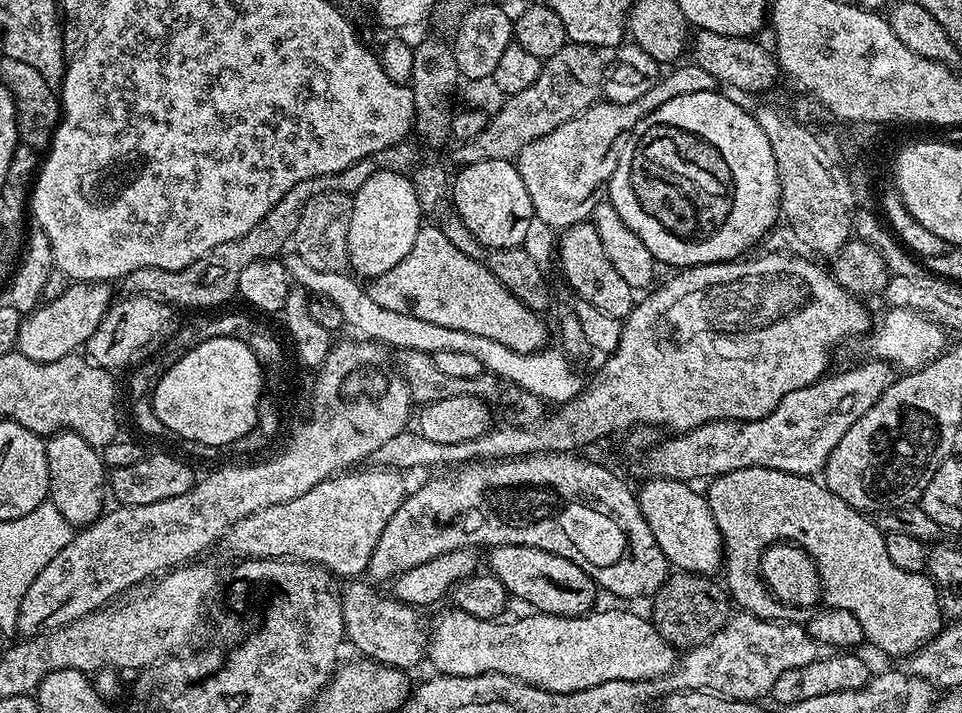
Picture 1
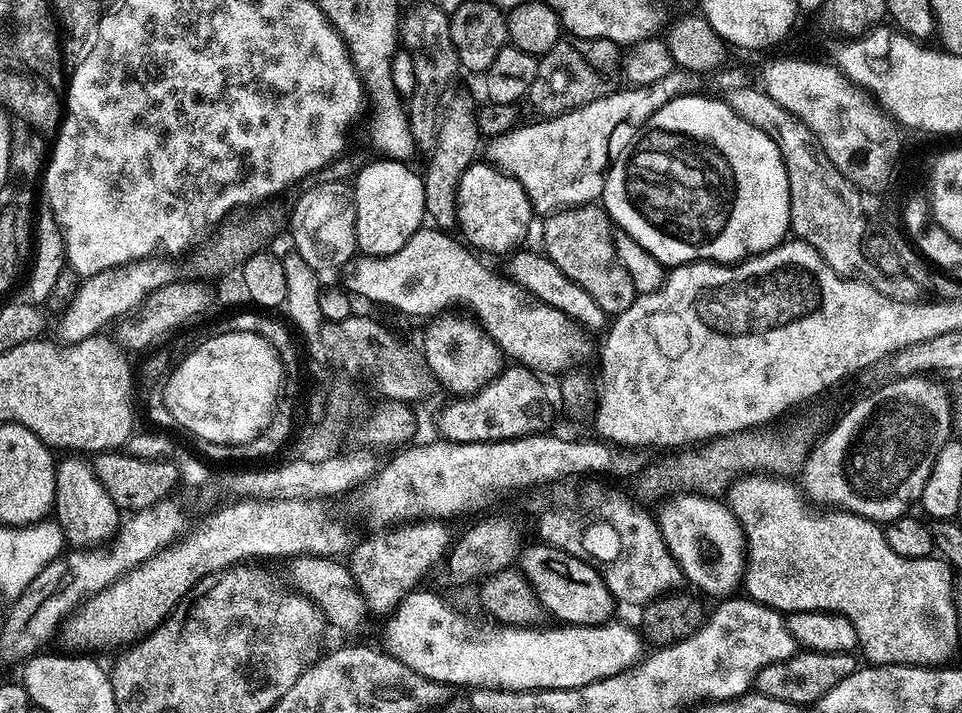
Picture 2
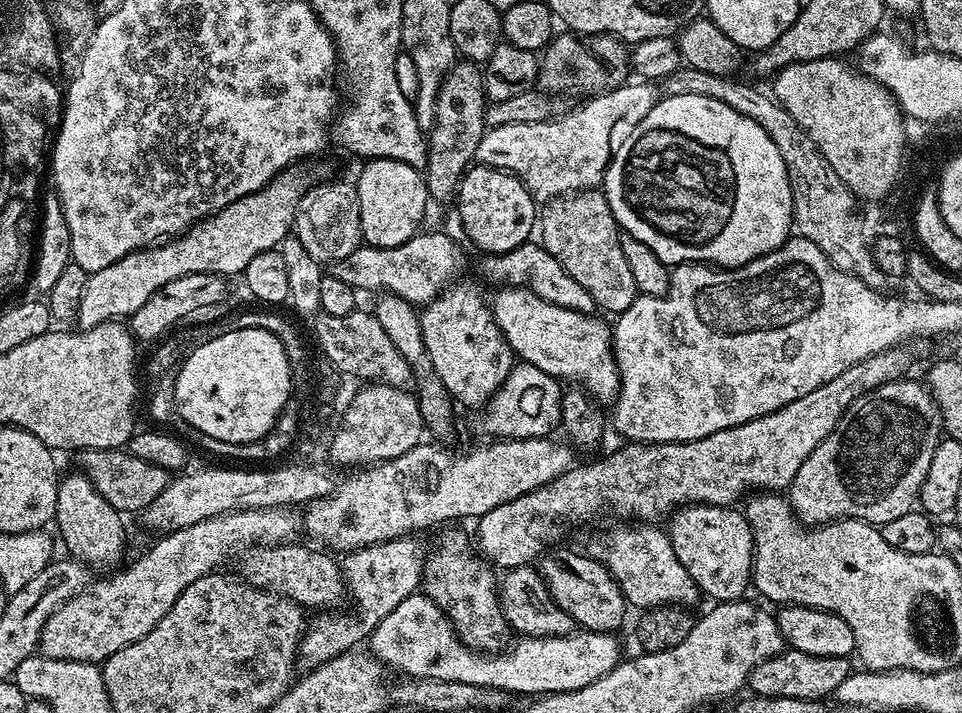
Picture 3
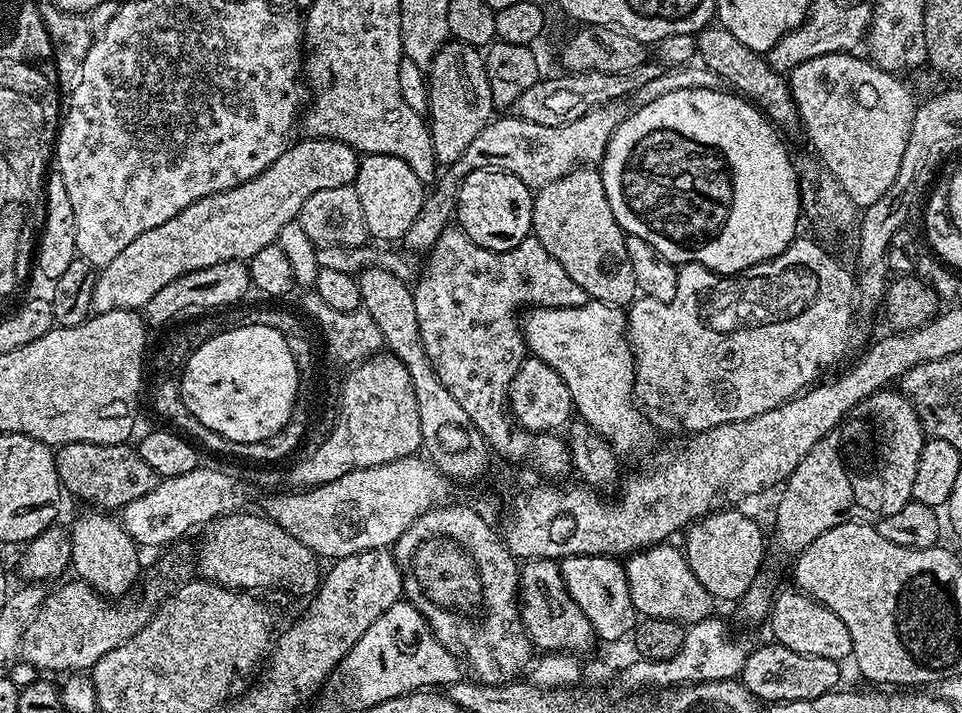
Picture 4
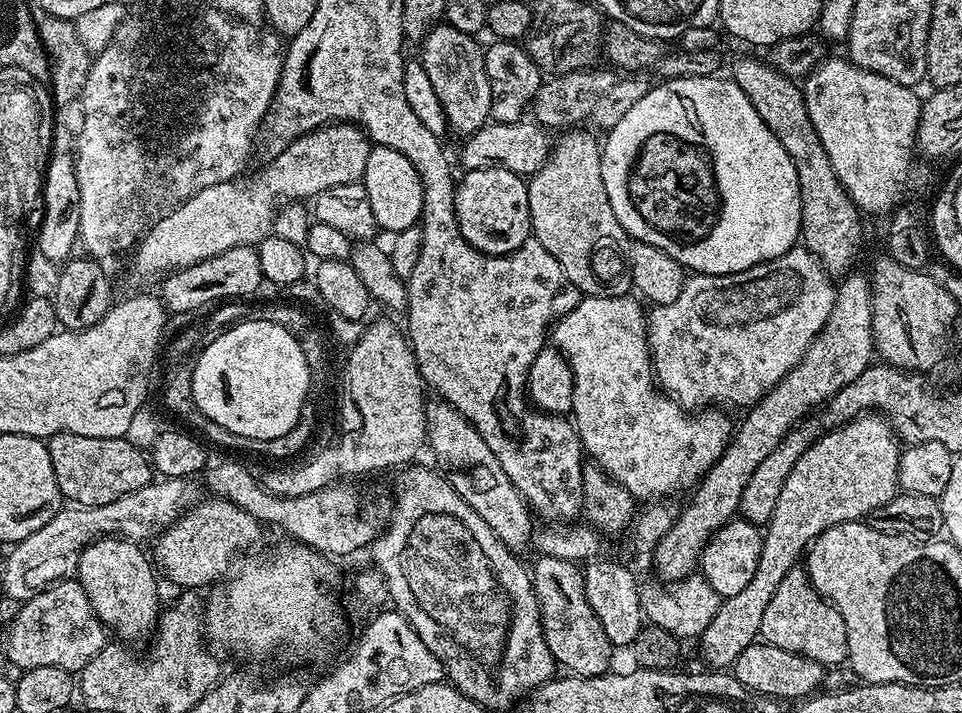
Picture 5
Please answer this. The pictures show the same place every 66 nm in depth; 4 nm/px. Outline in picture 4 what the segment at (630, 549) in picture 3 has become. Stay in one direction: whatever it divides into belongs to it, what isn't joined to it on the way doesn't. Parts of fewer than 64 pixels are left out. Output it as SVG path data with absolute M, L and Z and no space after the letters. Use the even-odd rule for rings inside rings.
M675 543L656 544L633 552L624 564L626 578L629 580L630 596L637 613L644 618L666 618L685 626L691 626L709 619L713 615L714 597L694 578L688 558Z

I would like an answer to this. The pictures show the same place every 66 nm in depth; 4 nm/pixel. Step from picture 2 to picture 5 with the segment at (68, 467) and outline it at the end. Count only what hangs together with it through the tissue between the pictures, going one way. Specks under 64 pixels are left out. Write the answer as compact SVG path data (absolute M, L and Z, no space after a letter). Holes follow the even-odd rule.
M97 538L84 547L76 567L76 576L86 590L86 598L90 598L94 614L105 629L116 628L115 639L120 642L147 641L155 633L162 611L153 561L140 548L139 543L127 538Z

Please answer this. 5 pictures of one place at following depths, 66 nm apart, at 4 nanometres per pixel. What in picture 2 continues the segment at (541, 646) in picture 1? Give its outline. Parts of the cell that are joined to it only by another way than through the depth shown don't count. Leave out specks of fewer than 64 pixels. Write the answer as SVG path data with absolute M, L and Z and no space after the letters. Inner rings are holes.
M417 590L401 600L394 609L392 645L390 651L398 662L408 664L410 670L439 684L465 684L472 690L503 690L506 692L535 692L550 688L581 688L599 680L625 672L641 659L642 636L628 624L607 622L598 625L561 623L556 628L532 628L499 622L475 624L456 608L451 608L440 596Z

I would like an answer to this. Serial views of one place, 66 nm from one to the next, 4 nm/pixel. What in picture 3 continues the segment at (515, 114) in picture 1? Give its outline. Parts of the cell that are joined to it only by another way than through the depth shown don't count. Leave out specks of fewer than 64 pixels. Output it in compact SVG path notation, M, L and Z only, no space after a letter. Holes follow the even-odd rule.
M567 30L553 35L547 48L543 49L540 60L538 84L545 93L552 92L588 92L597 94L617 88L629 79L630 48L617 36L598 34L580 34Z

